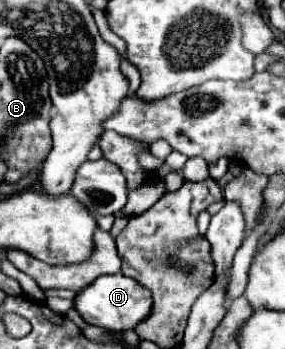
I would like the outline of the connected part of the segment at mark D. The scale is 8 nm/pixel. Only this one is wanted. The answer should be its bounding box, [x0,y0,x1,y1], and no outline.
[74,273,152,333]

